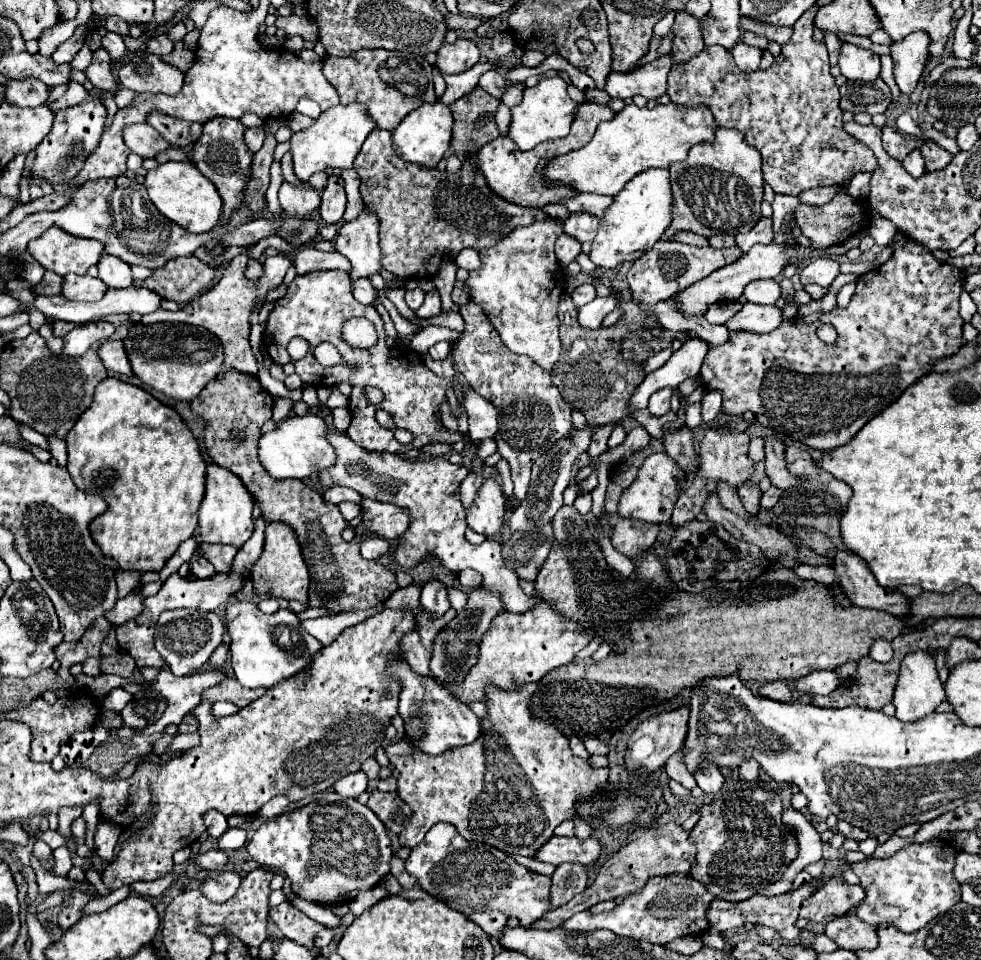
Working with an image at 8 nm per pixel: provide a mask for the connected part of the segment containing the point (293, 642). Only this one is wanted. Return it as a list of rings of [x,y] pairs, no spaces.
[[[236,602],[226,608],[226,628],[230,634],[230,656],[236,680],[244,688],[270,688],[304,670],[322,644],[310,636],[296,620],[292,610],[264,614],[252,602]]]

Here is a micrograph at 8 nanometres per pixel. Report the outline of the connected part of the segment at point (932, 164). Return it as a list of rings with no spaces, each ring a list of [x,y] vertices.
[[[924,142],[924,146],[922,146],[920,150],[922,150],[922,156],[924,156],[924,160],[926,160],[926,170],[928,170],[928,172],[942,170],[942,168],[946,168],[946,164],[952,160],[952,154],[946,152],[944,148],[940,148],[940,146],[934,144],[934,142]]]

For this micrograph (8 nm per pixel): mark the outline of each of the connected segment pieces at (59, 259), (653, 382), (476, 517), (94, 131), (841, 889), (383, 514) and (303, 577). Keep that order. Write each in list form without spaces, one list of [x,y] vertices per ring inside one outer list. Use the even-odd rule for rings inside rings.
[[[48,228],[48,232],[44,232],[40,238],[32,240],[28,244],[28,252],[50,272],[56,272],[60,276],[66,276],[70,272],[74,274],[86,274],[86,270],[90,266],[94,266],[100,256],[102,256],[102,244],[96,240],[86,240],[86,238],[76,238],[60,228]]]
[[[690,338],[688,342],[684,342],[684,346],[680,350],[676,350],[662,368],[650,372],[644,378],[644,382],[638,386],[638,390],[634,392],[634,396],[630,400],[632,410],[646,408],[650,394],[654,394],[656,390],[660,390],[664,386],[676,388],[686,378],[698,376],[700,366],[708,354],[708,348],[710,348],[708,342],[702,338]]]
[[[484,480],[476,500],[466,510],[466,522],[474,532],[494,536],[504,526],[504,494],[496,480]]]
[[[92,96],[84,98],[80,104],[72,108],[60,110],[54,118],[52,132],[36,148],[36,158],[28,172],[30,180],[32,182],[46,180],[48,184],[64,184],[64,180],[72,180],[84,166],[84,160],[92,154],[92,150],[100,142],[104,122],[106,122],[106,108],[100,104],[100,100],[92,100]]]
[[[832,878],[820,886],[812,898],[804,900],[800,908],[800,918],[822,922],[824,918],[844,916],[864,900],[864,890],[860,886],[850,886],[842,878]]]
[[[362,498],[360,508],[362,508],[364,530],[368,534],[376,534],[386,540],[398,538],[410,524],[408,512],[394,504],[384,504],[370,498]]]
[[[266,522],[264,550],[260,558],[256,560],[256,564],[252,566],[252,578],[260,594],[268,594],[274,598],[284,598],[284,600],[298,600],[302,604],[308,602],[308,584],[310,584],[308,566],[304,564],[304,556],[300,552],[296,532],[292,532],[288,524]]]

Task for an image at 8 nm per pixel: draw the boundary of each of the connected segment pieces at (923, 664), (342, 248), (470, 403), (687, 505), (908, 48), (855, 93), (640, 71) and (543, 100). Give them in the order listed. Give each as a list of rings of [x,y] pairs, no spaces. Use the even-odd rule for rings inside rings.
[[[916,650],[904,656],[900,666],[900,678],[896,682],[894,700],[892,700],[892,704],[896,706],[896,718],[902,722],[914,722],[918,718],[932,714],[942,700],[944,700],[944,688],[942,682],[938,680],[934,658],[924,650]]]
[[[364,206],[356,220],[340,226],[334,246],[350,260],[354,280],[380,272],[382,252],[378,246],[378,216]]]
[[[466,390],[458,400],[460,408],[468,416],[470,424],[470,442],[480,442],[484,438],[492,438],[498,426],[498,408],[484,400],[478,392]]]
[[[710,426],[706,428],[706,434],[700,442],[700,470],[696,472],[692,484],[686,488],[686,492],[680,494],[676,506],[674,506],[674,514],[672,514],[672,526],[678,528],[684,522],[690,522],[696,518],[696,514],[700,514],[706,498],[710,496],[710,492],[716,490],[716,482],[724,480],[730,486],[738,487],[749,480],[755,470],[754,463],[748,456],[748,434],[746,432],[730,432],[730,428],[722,428],[722,426]]]
[[[912,32],[900,42],[892,42],[890,56],[894,60],[894,78],[900,92],[910,94],[914,92],[930,56],[928,56],[928,34],[926,32]]]
[[[878,76],[874,82],[846,82],[840,86],[840,108],[856,112],[868,112],[870,116],[886,112],[892,104],[892,92]]]
[[[660,56],[648,64],[642,64],[630,74],[612,72],[606,82],[608,94],[620,94],[622,98],[632,98],[636,94],[656,100],[666,92],[666,76],[670,72],[670,56]]]
[[[560,76],[542,78],[536,86],[524,90],[522,104],[512,108],[512,124],[510,124],[510,138],[516,142],[520,150],[532,150],[540,142],[564,138],[570,132],[570,126],[576,116],[578,102],[574,102],[568,94],[566,82]]]

